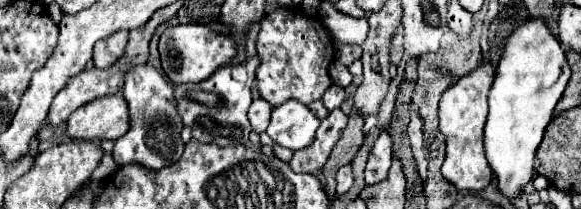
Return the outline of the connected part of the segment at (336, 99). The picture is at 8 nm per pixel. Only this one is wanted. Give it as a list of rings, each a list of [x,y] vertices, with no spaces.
[[[331,85],[329,91],[323,95],[321,101],[323,101],[323,105],[325,105],[329,111],[333,111],[333,109],[341,107],[343,99],[345,99],[345,91],[343,91],[339,85]]]

